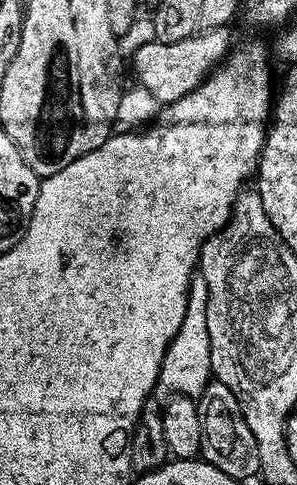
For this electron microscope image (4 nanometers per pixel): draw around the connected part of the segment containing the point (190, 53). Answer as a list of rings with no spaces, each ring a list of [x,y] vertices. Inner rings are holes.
[[[228,27],[203,30],[172,44],[147,40],[148,43],[142,44],[134,53],[134,71],[140,79],[139,84],[162,105],[191,93],[229,54],[230,32]]]

